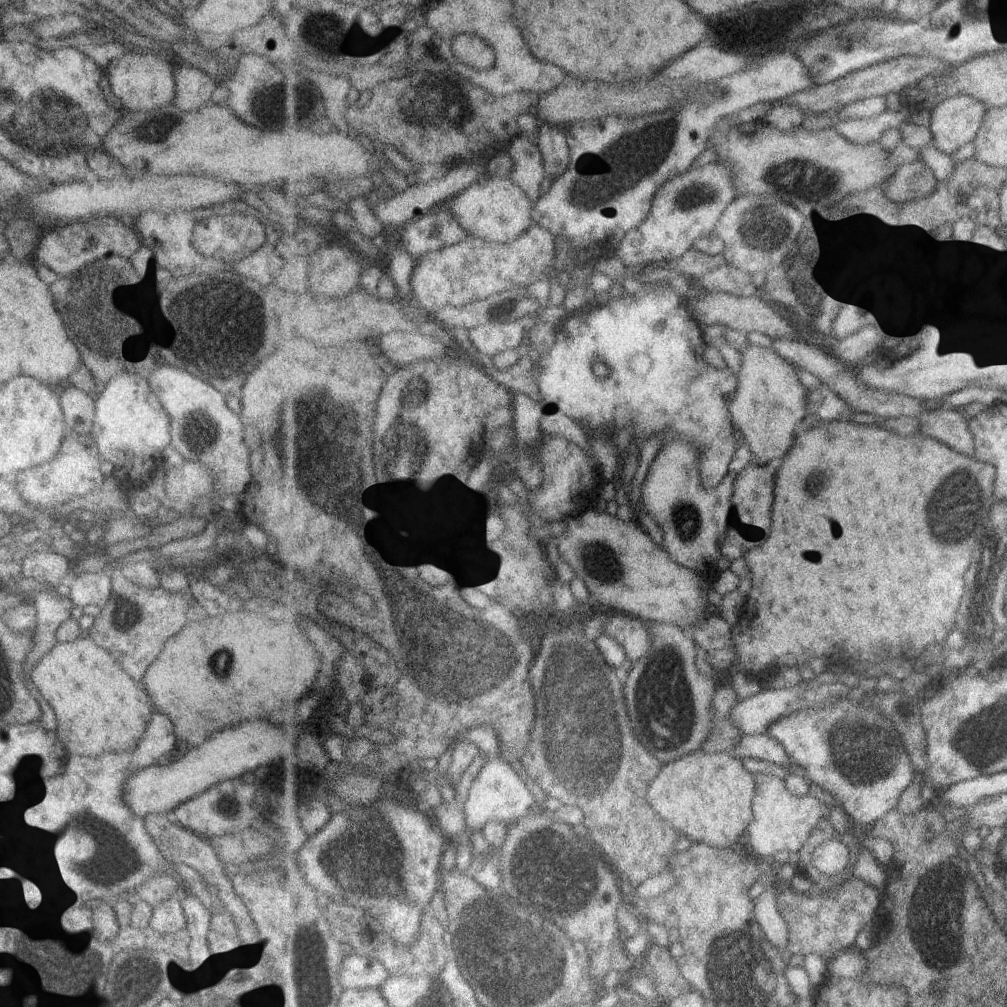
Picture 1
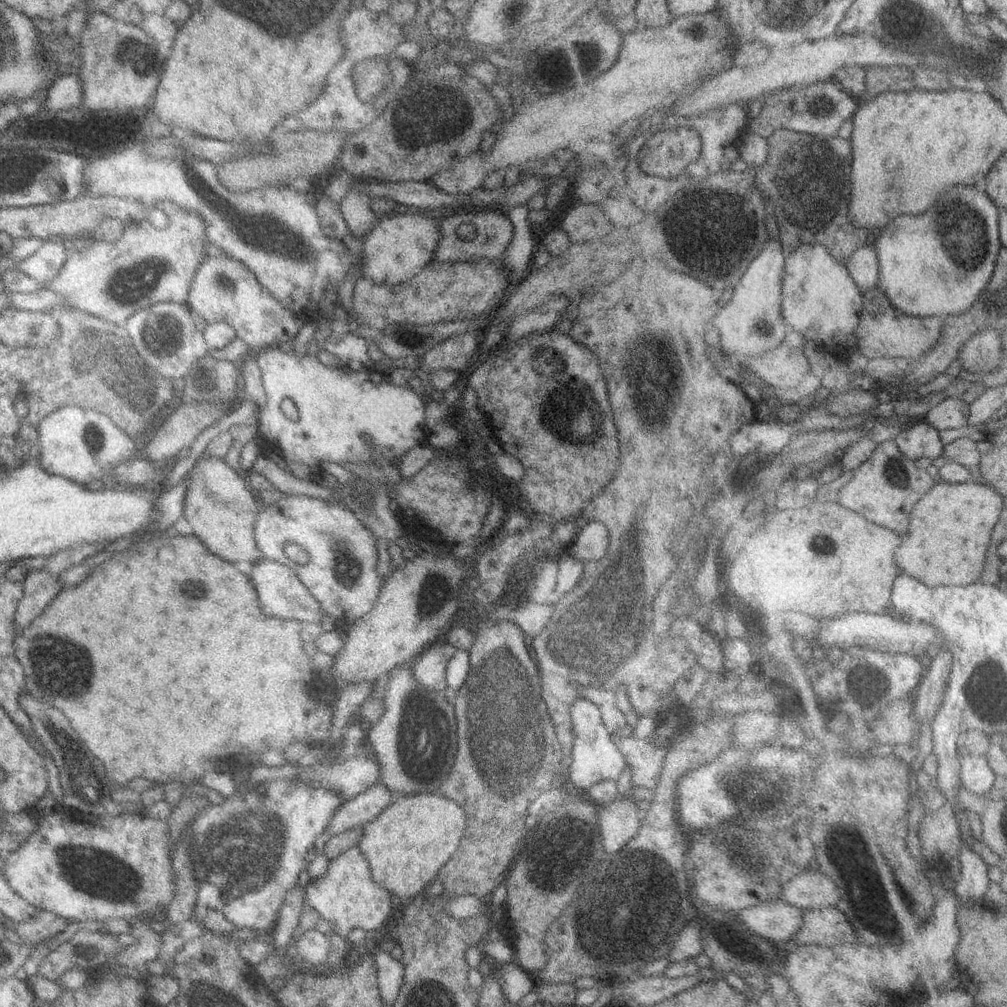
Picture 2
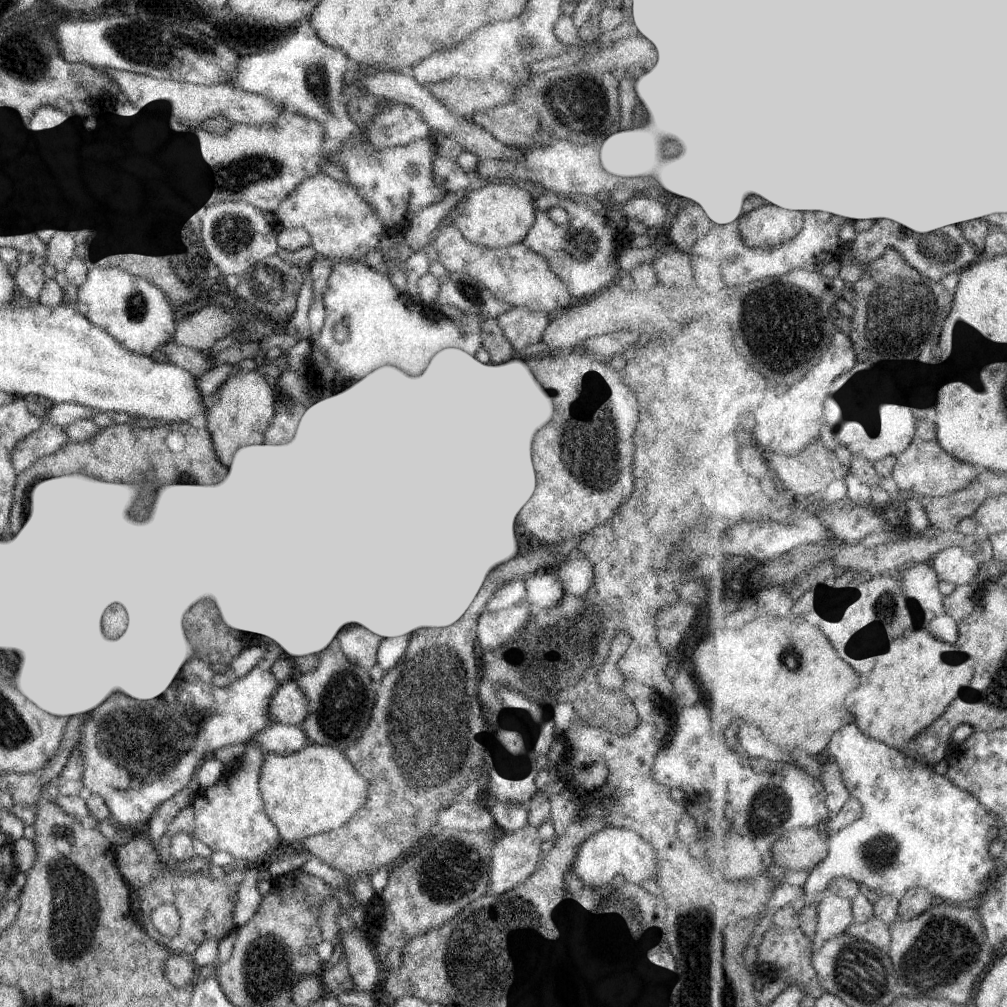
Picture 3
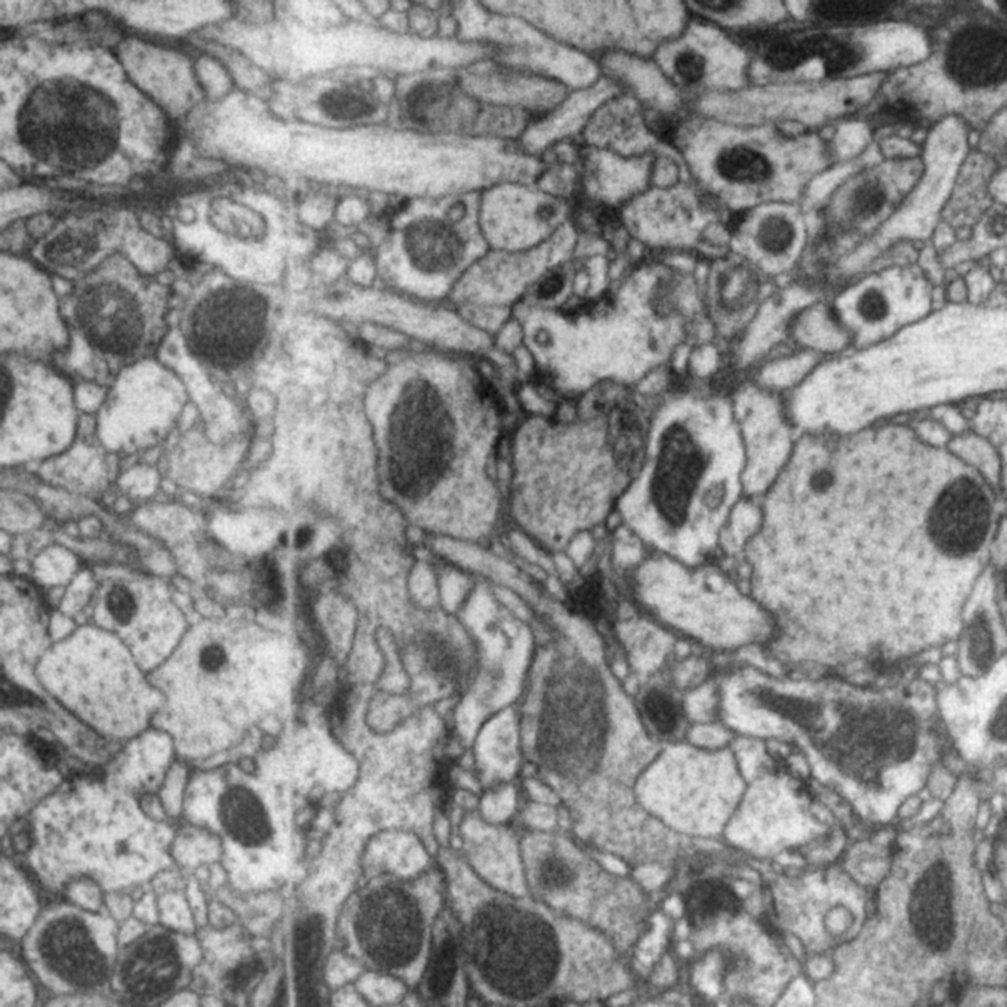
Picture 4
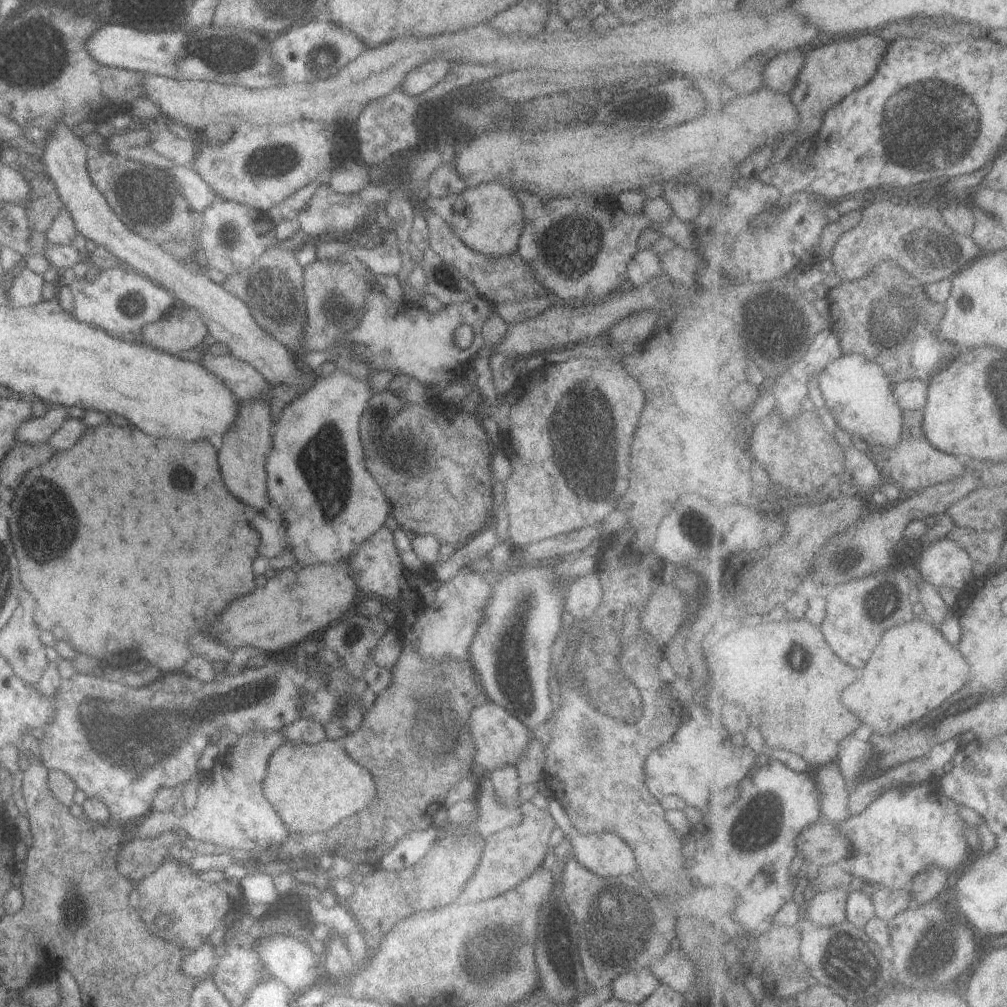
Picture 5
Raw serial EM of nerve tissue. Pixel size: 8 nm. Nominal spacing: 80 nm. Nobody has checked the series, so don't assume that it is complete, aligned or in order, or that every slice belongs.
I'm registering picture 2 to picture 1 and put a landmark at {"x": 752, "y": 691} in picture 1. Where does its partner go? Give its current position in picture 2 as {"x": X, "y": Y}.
{"x": 337, "y": 758}

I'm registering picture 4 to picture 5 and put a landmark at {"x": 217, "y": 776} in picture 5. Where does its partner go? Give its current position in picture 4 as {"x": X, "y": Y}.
{"x": 789, "y": 776}

